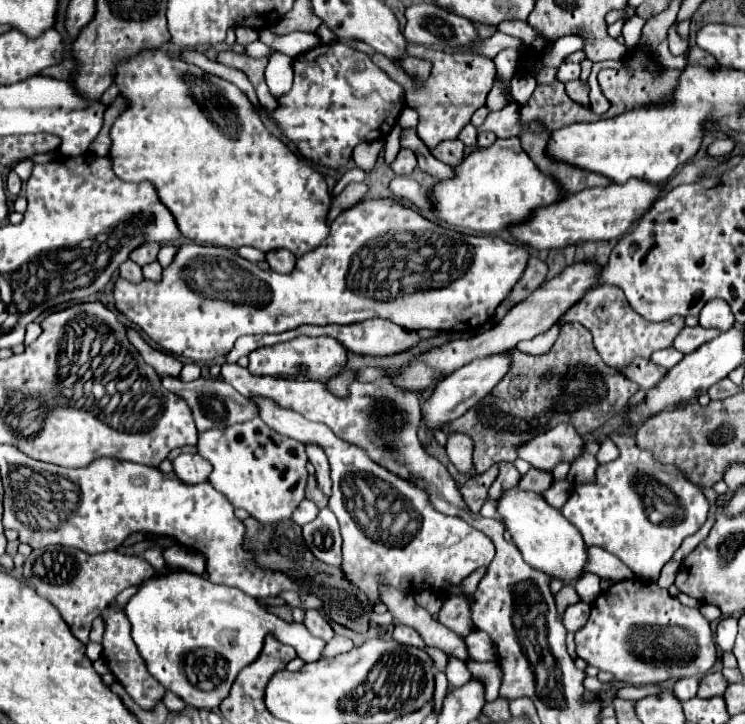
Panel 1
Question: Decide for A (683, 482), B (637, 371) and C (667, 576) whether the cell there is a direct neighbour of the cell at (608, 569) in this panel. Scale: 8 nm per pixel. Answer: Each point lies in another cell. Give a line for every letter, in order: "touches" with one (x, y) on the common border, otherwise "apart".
A: touches (615, 556)
B: apart
C: apart

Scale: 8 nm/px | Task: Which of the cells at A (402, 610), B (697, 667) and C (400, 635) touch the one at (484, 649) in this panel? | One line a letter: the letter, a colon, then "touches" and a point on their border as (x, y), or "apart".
A: touches (467, 649)
B: apart
C: apart

